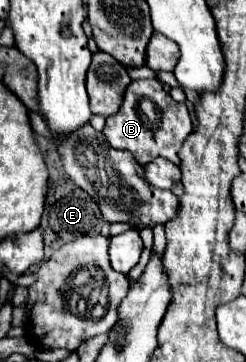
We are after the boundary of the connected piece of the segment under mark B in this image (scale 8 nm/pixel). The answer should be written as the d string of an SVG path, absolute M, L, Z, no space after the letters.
M157 78L133 80L125 90L125 98L119 112L109 116L103 128L107 142L117 150L129 150L141 166L145 166L157 156L163 156L169 162L179 164L179 148L191 132L193 128L187 106L175 102L169 96L169 92L163 90L163 84Z

